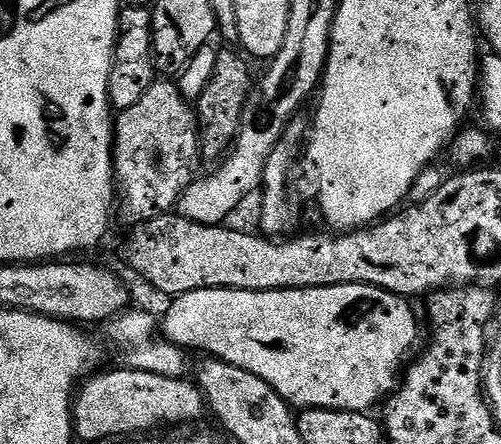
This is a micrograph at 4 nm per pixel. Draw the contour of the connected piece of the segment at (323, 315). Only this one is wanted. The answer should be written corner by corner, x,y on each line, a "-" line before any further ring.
371,285
198,293
178,295
170,303
173,304
161,327
168,342
255,373
255,377
267,381
279,397
297,409
322,407
332,411
372,412
377,402
380,404
398,390
403,368
410,362
417,343
417,315
409,308
410,300

